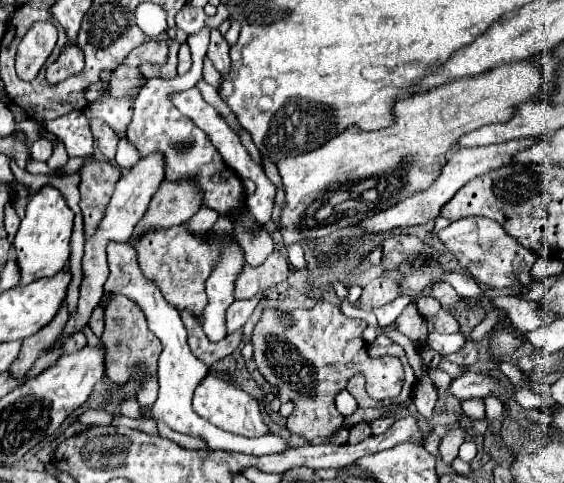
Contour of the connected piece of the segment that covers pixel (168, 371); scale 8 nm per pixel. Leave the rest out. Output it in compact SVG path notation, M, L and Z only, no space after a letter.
M119 243L109 245L107 247L107 257L109 257L111 275L109 275L107 283L105 283L105 291L107 293L121 293L121 295L127 295L129 299L137 301L137 305L143 309L143 313L147 317L151 333L163 343L163 353L159 357L159 399L151 407L151 417L155 421L167 423L169 427L173 427L179 433L205 439L211 449L243 451L243 453L253 453L253 455L269 455L269 453L285 451L287 443L285 443L285 439L281 439L277 435L265 435L265 437L259 437L259 439L247 439L243 435L233 435L233 433L221 431L219 427L211 425L209 421L205 421L203 417L199 417L193 411L193 407L191 407L193 391L199 385L199 381L207 375L209 369L189 351L187 331L183 327L179 311L173 305L169 305L165 301L165 297L161 295L159 287L141 273L139 263L137 263L137 251L133 247L119 245Z

